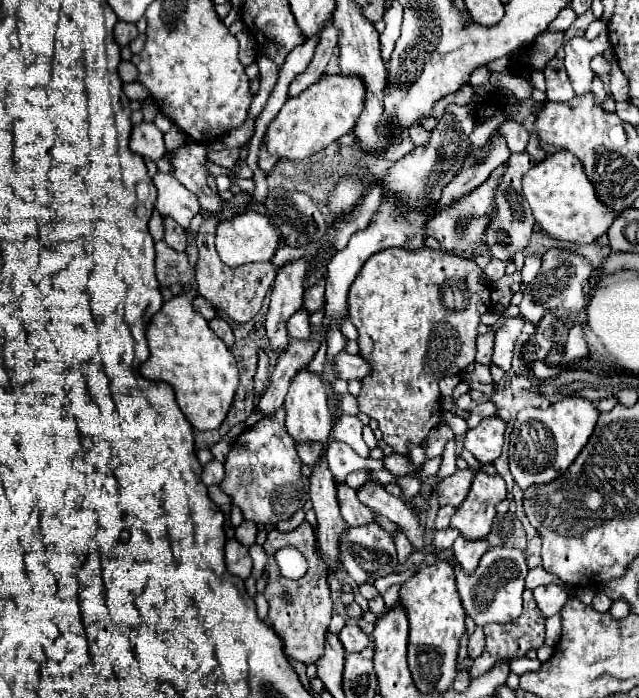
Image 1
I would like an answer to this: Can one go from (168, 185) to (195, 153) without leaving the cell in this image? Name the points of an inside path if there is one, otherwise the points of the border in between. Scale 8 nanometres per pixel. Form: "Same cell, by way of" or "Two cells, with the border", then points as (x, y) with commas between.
Two cells, with the border (172, 174), (173, 177), (176, 177), (187, 189), (189, 189), (191, 193), (193, 193), (195, 197), (197, 197), (202, 212)

